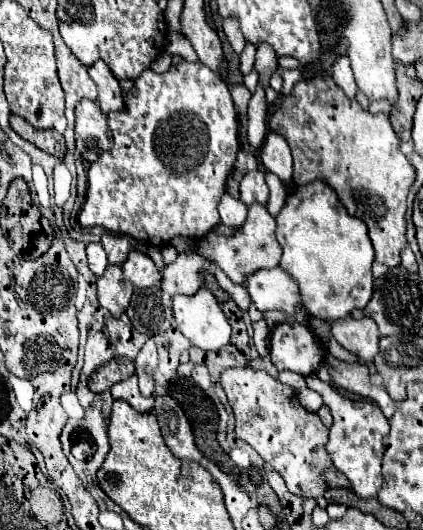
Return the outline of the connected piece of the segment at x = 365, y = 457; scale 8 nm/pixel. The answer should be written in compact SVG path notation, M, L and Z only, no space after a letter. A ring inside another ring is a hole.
M310 374L306 378L306 386L310 390L316 390L332 412L334 424L330 428L330 442L328 442L326 450L328 450L334 466L340 472L344 472L346 478L352 482L352 490L356 492L356 496L360 496L360 498L376 496L378 490L382 488L380 464L382 464L382 454L384 454L384 436L390 430L386 416L372 402L364 402L364 400L354 402L354 400L344 398L330 384L322 382L316 374Z

